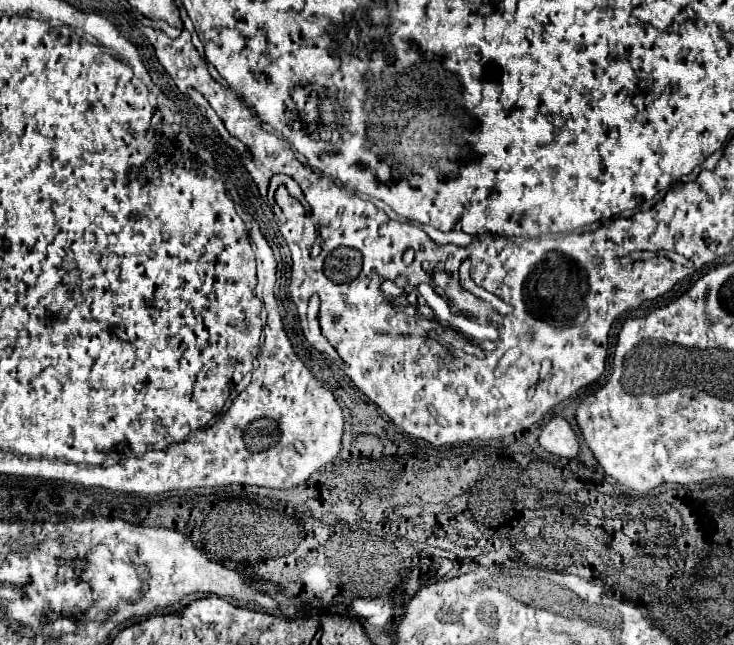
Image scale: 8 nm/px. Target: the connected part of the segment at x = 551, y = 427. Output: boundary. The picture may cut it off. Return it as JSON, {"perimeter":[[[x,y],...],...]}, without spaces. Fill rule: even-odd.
{"perimeter":[[[554,417],[548,421],[548,425],[542,429],[538,443],[544,451],[564,457],[564,459],[572,459],[578,453],[578,439],[574,429],[570,427],[570,423],[562,417]]]}

